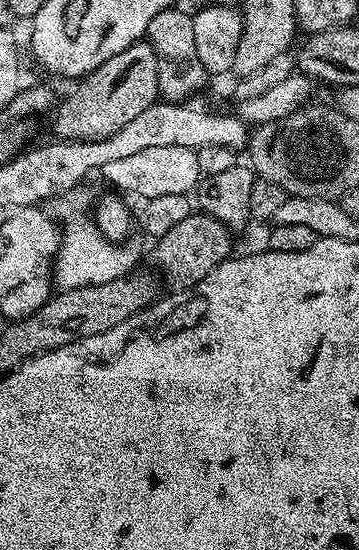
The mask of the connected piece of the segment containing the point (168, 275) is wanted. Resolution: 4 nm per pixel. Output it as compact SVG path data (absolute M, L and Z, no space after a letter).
M190 213L171 229L171 233L163 233L163 237L156 240L153 255L157 258L156 270L172 286L177 289L184 289L195 286L211 269L215 269L223 260L230 258L233 251L234 232L215 217L204 213Z

